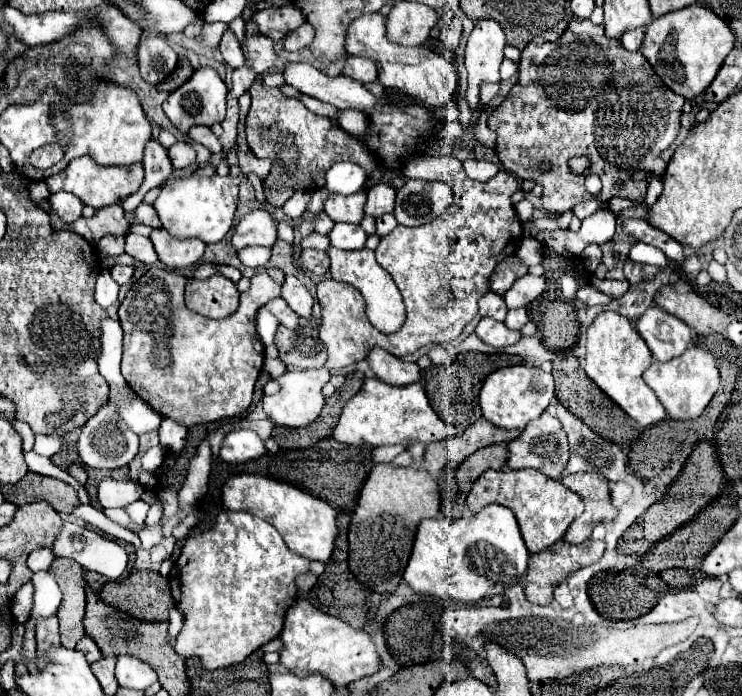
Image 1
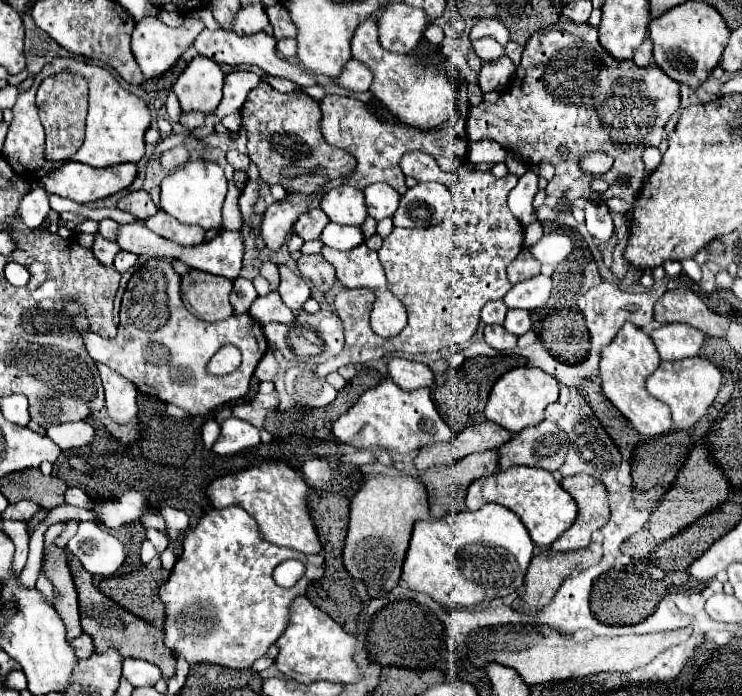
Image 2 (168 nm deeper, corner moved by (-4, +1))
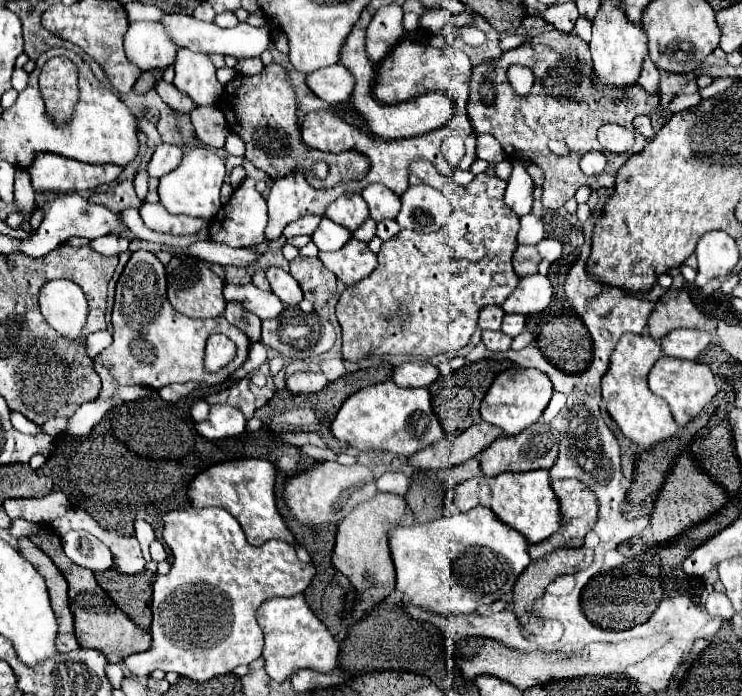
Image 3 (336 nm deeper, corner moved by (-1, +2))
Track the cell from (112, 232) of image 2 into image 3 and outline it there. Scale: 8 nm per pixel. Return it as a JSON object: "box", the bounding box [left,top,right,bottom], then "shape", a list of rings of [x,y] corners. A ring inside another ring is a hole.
{"box":[90,181,140,213],"shape":[[[120,181],[116,187],[112,187],[106,193],[92,193],[90,201],[106,205],[114,213],[120,213],[120,211],[124,211],[128,207],[140,207],[140,201],[138,201],[138,197],[134,193],[132,181]]]}

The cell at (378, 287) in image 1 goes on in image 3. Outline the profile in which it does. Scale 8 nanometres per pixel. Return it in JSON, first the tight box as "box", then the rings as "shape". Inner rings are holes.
{"box":[318,239,376,285],"shape":[[[350,239],[342,249],[318,257],[346,285],[366,279],[376,269],[376,255],[368,249],[368,243],[358,239]]]}

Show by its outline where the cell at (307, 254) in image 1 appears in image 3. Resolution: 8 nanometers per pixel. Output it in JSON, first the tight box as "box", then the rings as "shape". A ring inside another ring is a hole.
{"box":[290,257,336,309],"shape":[[[302,257],[290,261],[290,275],[298,281],[300,289],[304,291],[304,299],[308,299],[314,309],[322,309],[326,301],[336,291],[336,277],[322,265],[318,257]]]}

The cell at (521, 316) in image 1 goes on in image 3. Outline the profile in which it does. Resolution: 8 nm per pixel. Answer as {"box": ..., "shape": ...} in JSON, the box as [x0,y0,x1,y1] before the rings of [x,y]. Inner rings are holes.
{"box":[502,315,524,337],"shape":[[[504,315],[502,321],[502,331],[508,337],[516,337],[524,331],[524,315]]]}

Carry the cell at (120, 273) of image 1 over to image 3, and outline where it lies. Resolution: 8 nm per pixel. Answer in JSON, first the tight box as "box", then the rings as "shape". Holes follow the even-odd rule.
{"box":[90,231,128,255],"shape":[[[124,231],[122,233],[108,233],[106,237],[98,237],[90,241],[90,247],[102,255],[120,255],[128,251],[128,243]]]}

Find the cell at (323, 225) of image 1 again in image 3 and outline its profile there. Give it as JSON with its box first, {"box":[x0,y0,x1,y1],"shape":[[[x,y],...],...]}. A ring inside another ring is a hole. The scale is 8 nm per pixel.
{"box":[284,215,322,239],"shape":[[[306,215],[306,217],[300,217],[298,221],[286,225],[286,229],[284,229],[284,237],[290,239],[290,237],[296,237],[296,235],[312,235],[314,229],[318,227],[320,219],[322,219],[322,217],[318,217],[318,215]]]}

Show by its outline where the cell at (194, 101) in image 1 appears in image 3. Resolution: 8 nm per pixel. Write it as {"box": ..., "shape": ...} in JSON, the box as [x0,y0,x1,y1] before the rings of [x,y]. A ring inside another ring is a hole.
{"box":[174,49,222,105],"shape":[[[178,49],[174,85],[184,91],[196,105],[216,105],[222,95],[222,85],[216,79],[216,67],[206,53]]]}

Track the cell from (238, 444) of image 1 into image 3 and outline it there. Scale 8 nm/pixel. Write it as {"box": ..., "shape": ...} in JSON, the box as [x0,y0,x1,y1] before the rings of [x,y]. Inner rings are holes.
{"box":[196,405,246,439],"shape":[[[210,405],[208,419],[202,423],[196,423],[198,433],[206,439],[224,439],[224,437],[236,437],[242,435],[246,429],[246,419],[240,409],[230,405]]]}

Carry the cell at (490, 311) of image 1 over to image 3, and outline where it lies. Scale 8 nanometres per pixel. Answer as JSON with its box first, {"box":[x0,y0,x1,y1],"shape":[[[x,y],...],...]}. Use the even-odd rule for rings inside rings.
{"box":[480,305,504,329],"shape":[[[488,305],[480,311],[480,329],[500,329],[500,323],[502,323],[502,317],[504,317],[504,309],[498,307],[498,305]]]}

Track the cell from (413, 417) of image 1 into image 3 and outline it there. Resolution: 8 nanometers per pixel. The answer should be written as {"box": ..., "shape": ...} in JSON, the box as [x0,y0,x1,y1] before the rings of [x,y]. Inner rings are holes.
{"box":[332,381,444,457],"shape":[[[394,381],[364,387],[352,393],[332,421],[332,435],[364,453],[394,453],[412,457],[420,449],[440,441],[444,431],[432,411],[428,389],[402,389]]]}

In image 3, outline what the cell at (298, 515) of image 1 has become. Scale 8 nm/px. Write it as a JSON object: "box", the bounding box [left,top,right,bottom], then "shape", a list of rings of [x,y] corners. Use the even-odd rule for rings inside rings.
{"box":[190,459,294,545],"shape":[[[232,459],[222,465],[210,465],[206,473],[198,473],[198,477],[190,483],[190,503],[192,507],[222,507],[230,515],[236,517],[250,545],[262,545],[270,539],[288,541],[294,545],[294,537],[284,525],[276,501],[274,501],[274,465],[266,459]]]}

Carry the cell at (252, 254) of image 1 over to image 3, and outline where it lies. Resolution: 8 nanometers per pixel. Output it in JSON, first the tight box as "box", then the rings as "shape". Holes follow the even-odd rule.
{"box":[209,177,266,248],"shape":[[[246,177],[244,183],[234,191],[228,205],[222,206],[213,217],[209,225],[209,239],[226,243],[233,248],[252,247],[264,241],[264,227],[266,227],[266,201],[256,191],[256,181]]]}

